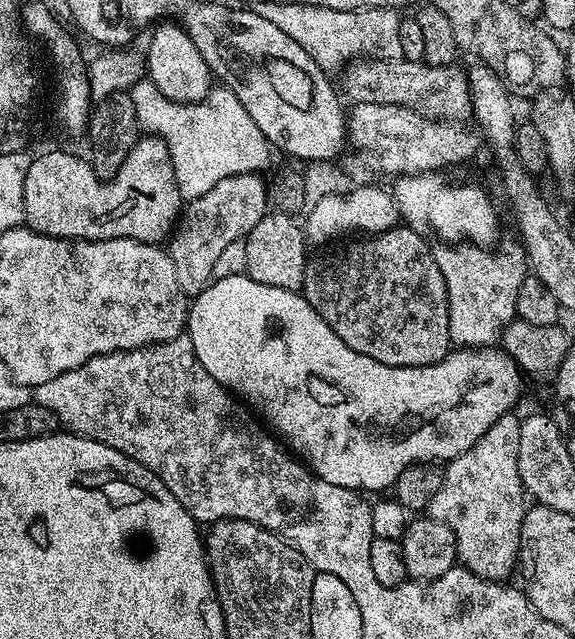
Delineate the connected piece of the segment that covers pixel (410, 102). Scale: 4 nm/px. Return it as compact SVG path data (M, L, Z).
M405 56L397 57L391 61L375 61L373 59L355 59L345 66L344 72L346 72L346 78L342 81L341 92L345 94L347 98L351 97L351 102L363 105L364 103L380 103L381 105L399 105L405 109L411 109L420 114L421 117L432 117L435 119L441 119L444 121L456 121L459 123L465 122L467 118L471 116L472 108L470 106L470 78L465 72L462 73L458 70L459 66L457 64L452 64L448 66L444 65L427 65L425 61L408 61Z

